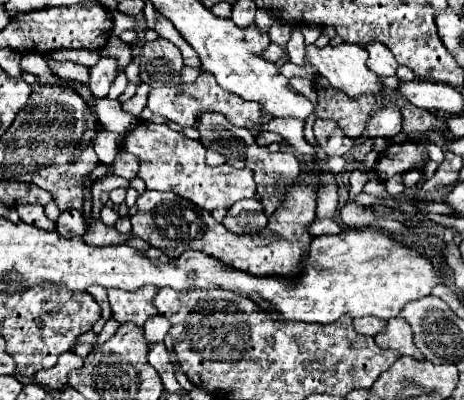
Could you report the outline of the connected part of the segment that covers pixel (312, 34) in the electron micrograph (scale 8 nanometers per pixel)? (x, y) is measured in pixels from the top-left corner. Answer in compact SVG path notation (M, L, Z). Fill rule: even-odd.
M310 23L309 25L306 25L306 26L307 27L301 28L301 32L305 36L305 44L310 45L315 43L315 41L322 34L322 30L319 28L324 27L324 25L318 24L318 23ZM308 27L313 27L313 28L308 28Z

